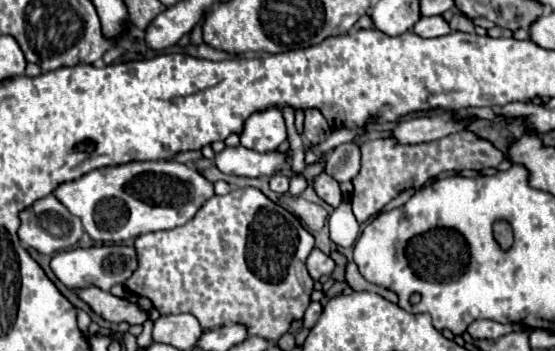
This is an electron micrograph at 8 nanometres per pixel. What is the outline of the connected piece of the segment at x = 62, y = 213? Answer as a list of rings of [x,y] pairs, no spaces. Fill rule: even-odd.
[[[50,194],[48,198],[42,198],[40,202],[36,202],[34,206],[30,206],[28,210],[24,210],[20,214],[20,240],[38,250],[40,254],[56,254],[56,252],[62,252],[66,248],[72,248],[82,236],[84,236],[84,226],[82,226],[82,220],[76,218],[74,214],[70,214],[70,210],[54,196]]]

